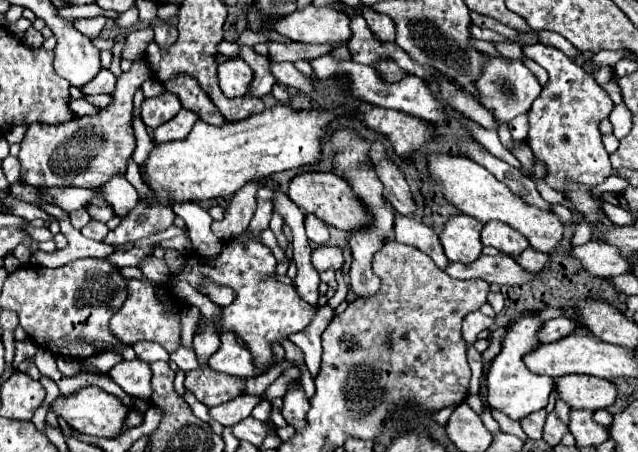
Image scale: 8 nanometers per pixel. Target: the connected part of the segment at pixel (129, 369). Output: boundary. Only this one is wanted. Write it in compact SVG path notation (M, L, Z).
M139 359L123 361L115 365L109 371L109 377L127 393L133 397L149 399L151 397L151 369L147 363L141 363Z

